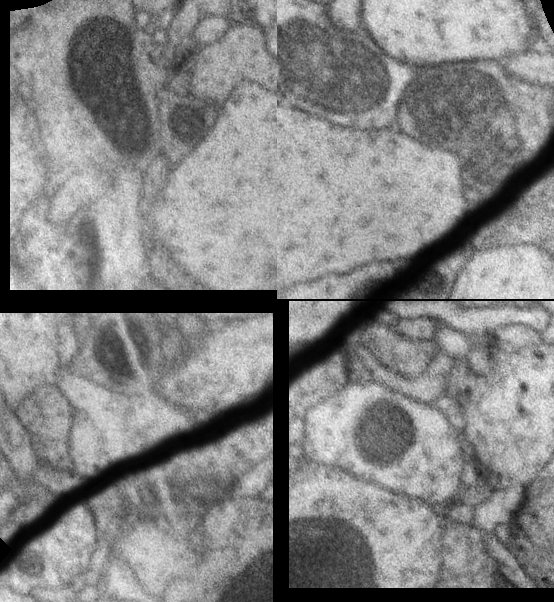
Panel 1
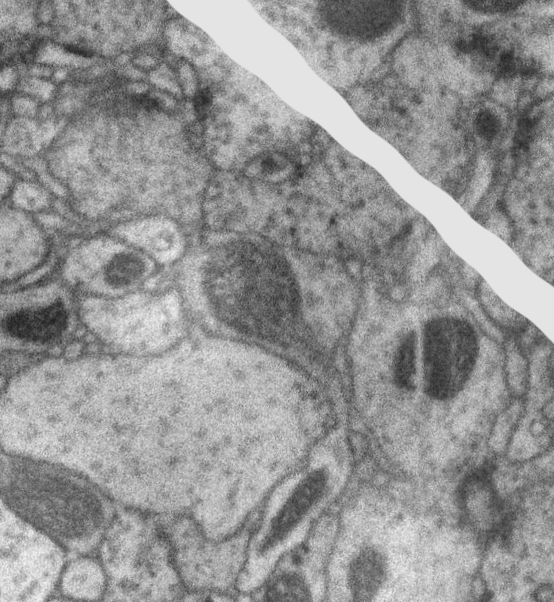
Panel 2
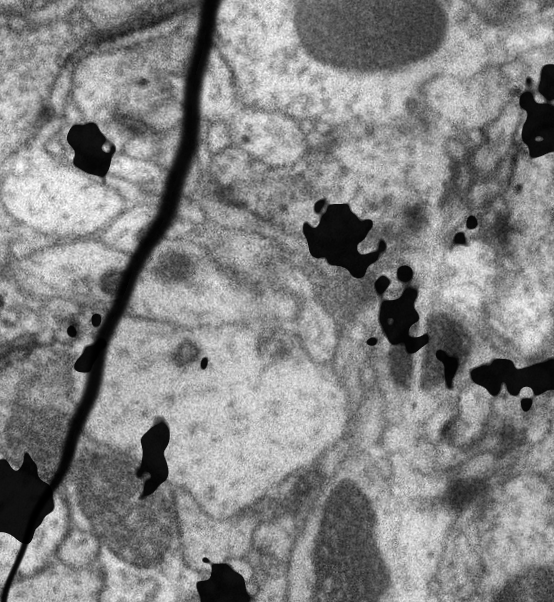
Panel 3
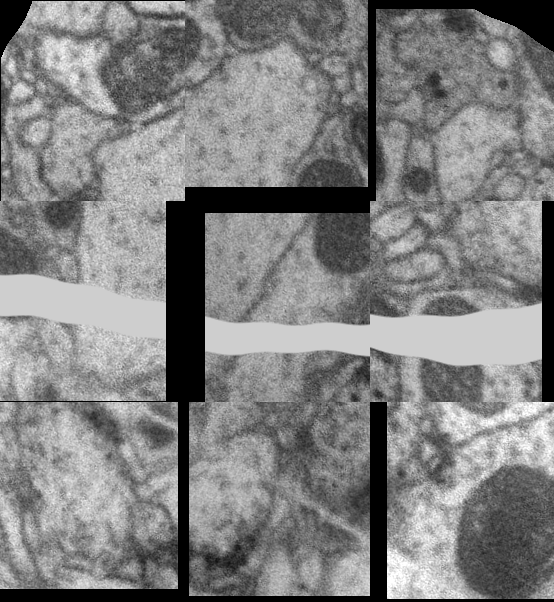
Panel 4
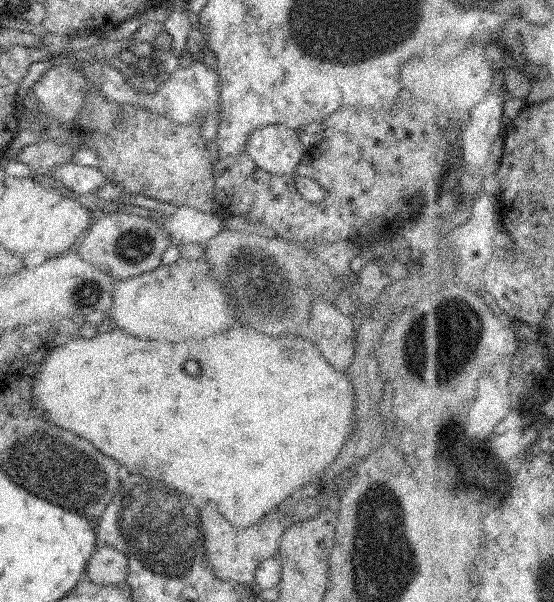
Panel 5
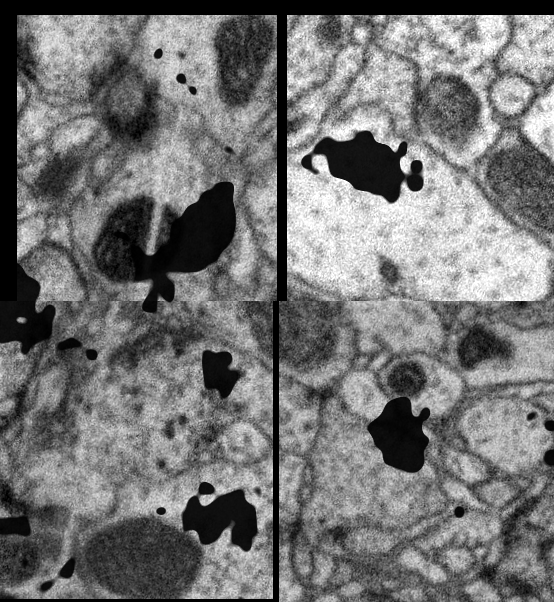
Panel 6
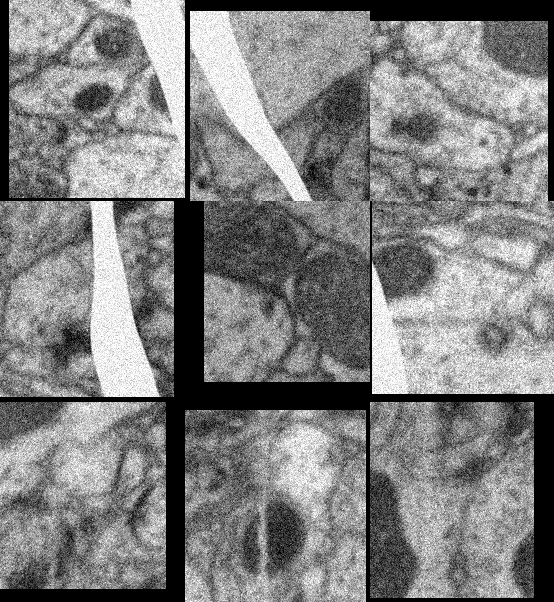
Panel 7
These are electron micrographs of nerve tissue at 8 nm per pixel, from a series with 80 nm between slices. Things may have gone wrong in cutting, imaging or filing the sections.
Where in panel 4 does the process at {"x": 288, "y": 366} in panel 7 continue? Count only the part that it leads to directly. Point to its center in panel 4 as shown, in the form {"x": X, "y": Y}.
{"x": 119, "y": 23}

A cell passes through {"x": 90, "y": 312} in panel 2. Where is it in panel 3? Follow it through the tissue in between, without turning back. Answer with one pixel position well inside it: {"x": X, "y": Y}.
{"x": 176, "y": 282}

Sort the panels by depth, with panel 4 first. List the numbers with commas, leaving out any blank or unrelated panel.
4, 1, 7, 3, 5, 6, 2

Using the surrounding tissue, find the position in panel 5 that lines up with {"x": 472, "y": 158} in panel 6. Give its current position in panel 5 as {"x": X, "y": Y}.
{"x": 127, "y": 493}

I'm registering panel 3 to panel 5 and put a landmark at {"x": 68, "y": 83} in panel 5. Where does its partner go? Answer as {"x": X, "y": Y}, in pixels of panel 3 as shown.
{"x": 108, "y": 69}

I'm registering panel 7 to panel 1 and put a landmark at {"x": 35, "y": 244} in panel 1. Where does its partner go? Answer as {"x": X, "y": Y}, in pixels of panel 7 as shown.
{"x": 495, "y": 428}

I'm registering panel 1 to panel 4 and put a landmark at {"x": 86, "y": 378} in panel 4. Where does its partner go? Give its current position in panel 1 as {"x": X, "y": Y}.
{"x": 130, "y": 234}

